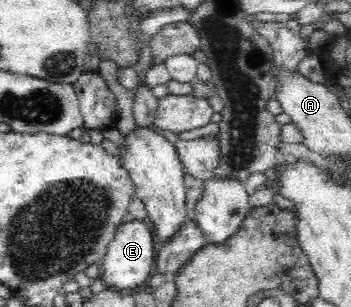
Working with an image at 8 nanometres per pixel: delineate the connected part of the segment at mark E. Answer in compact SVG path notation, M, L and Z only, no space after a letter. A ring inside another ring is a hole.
M145 219L123 222L115 230L105 257L99 265L98 278L105 287L129 291L145 285L149 281L155 263L155 242L150 225Z

